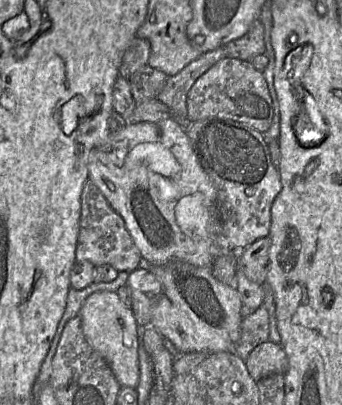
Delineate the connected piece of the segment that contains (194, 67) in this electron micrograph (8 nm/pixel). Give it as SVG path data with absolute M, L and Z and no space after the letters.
M224 47L201 54L180 72L169 76L157 99L172 110L173 115L186 118L187 94L195 81L219 60L226 57Z

